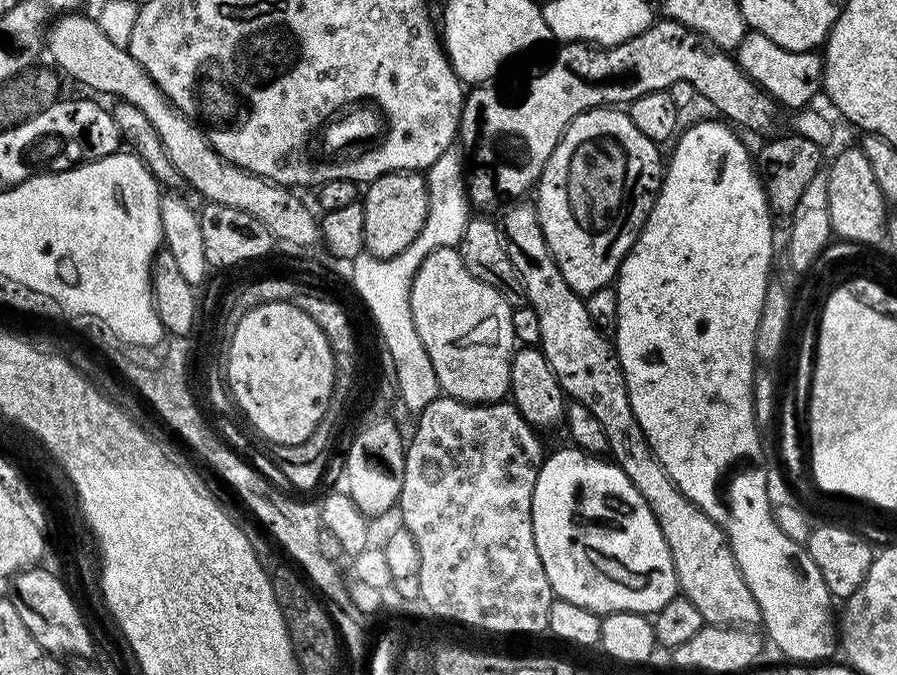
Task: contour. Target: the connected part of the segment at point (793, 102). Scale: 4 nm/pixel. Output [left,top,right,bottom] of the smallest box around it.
[734,31,824,110]

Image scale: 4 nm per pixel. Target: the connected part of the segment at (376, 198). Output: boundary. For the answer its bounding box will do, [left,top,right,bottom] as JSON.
[362,172,428,260]

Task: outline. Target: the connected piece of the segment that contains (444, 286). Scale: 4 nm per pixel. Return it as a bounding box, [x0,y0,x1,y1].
[408,247,518,404]

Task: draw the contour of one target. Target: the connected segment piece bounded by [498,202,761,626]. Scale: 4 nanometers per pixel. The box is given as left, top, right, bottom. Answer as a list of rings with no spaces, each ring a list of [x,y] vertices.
[[[509,203],[499,213],[498,223],[504,235],[506,254],[510,254],[510,262],[524,284],[527,303],[537,312],[541,323],[539,347],[550,362],[552,373],[575,403],[584,404],[586,410],[591,410],[594,418],[602,422],[611,459],[619,464],[626,478],[634,482],[634,490],[646,498],[646,506],[650,506],[654,518],[658,518],[662,538],[666,538],[666,546],[670,546],[674,558],[679,591],[694,602],[705,625],[759,625],[760,607],[754,594],[750,594],[750,586],[746,586],[742,578],[732,547],[728,545],[728,535],[702,509],[694,506],[682,490],[678,490],[674,478],[670,478],[662,462],[658,462],[646,434],[638,426],[636,415],[632,413],[628,387],[615,347],[609,337],[594,326],[587,303],[580,293],[574,292],[566,278],[562,278],[562,270],[556,265],[542,234],[535,203],[524,203]]]

